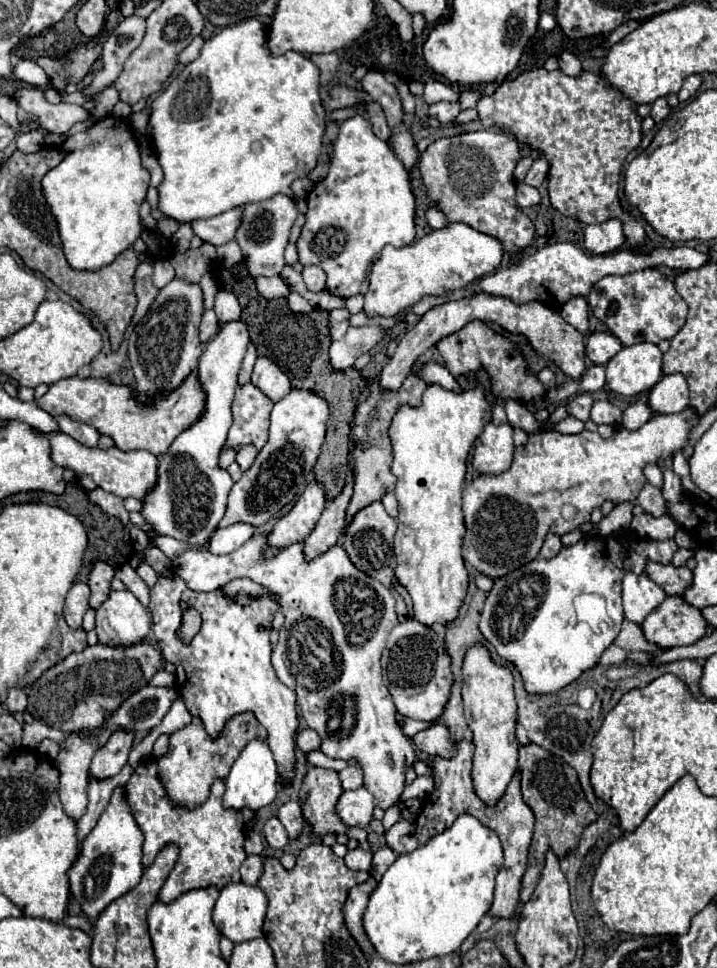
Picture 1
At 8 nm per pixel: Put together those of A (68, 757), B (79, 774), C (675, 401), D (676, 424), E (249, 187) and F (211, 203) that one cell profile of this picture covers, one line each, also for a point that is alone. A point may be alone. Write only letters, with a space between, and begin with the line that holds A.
A B
C
D
E F

